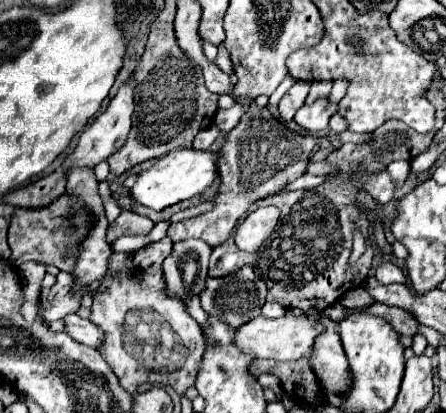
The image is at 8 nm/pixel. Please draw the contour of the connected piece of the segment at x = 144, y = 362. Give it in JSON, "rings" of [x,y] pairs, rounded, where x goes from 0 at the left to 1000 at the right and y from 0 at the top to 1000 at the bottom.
{"rings":[[[377,569],[341,588],[336,598],[323,598],[296,613],[256,608],[242,637],[242,656],[224,680],[220,709],[211,714],[202,777],[233,801],[233,826],[220,840],[220,850],[242,874],[242,884],[251,884],[251,898],[260,898],[269,937],[287,952],[305,952],[309,932],[318,927],[336,927],[336,932],[354,927],[354,932],[381,932],[395,952],[413,956],[417,942],[435,932],[439,884],[448,879],[448,864],[462,845],[448,787],[417,758],[413,734],[386,714],[372,714],[363,632],[381,613],[386,613],[386,584]]]}

